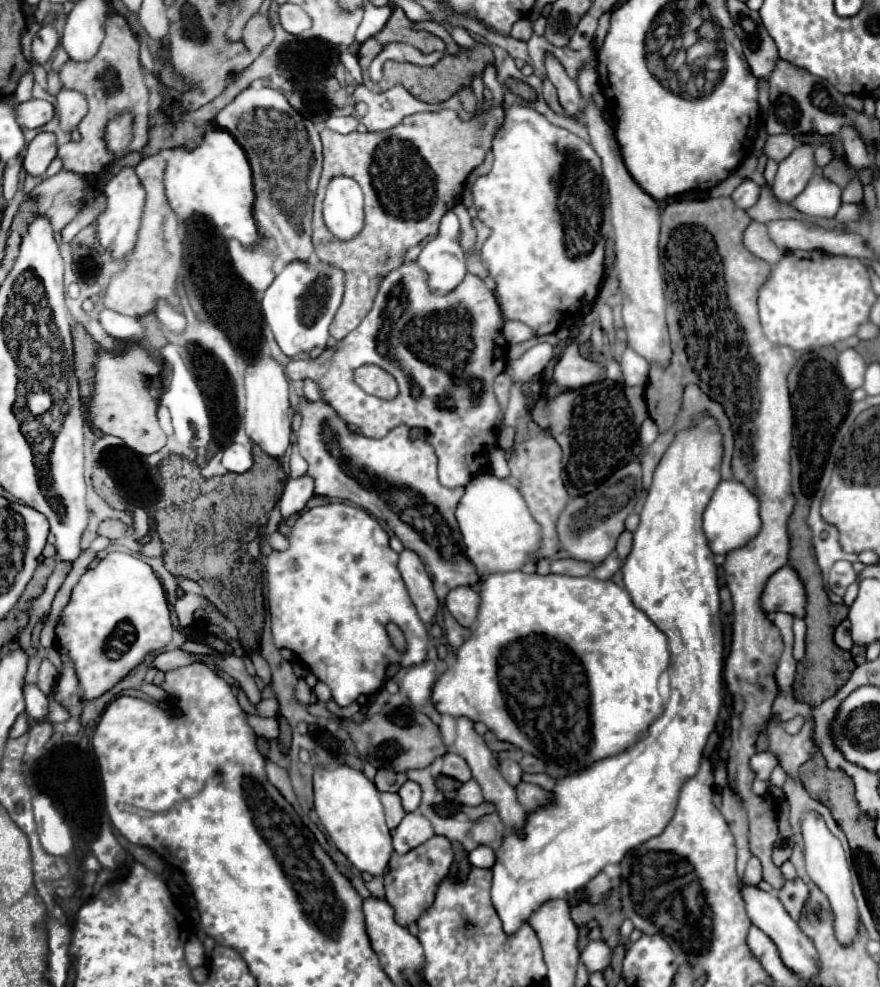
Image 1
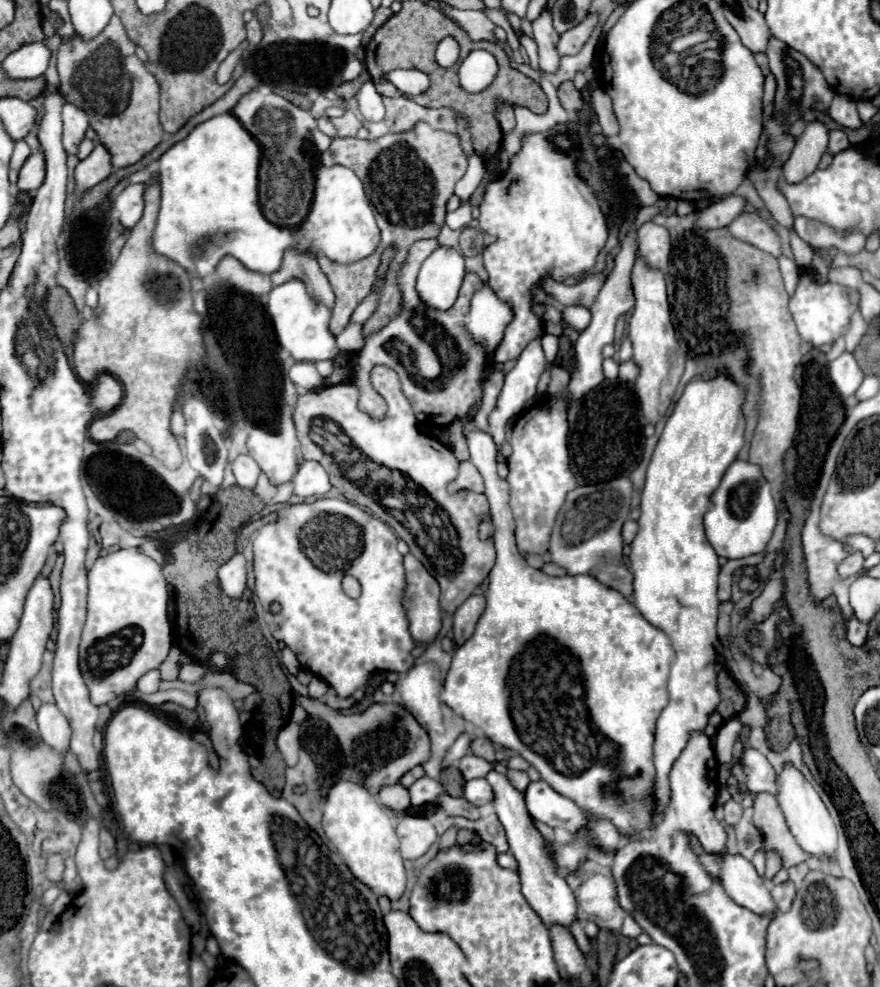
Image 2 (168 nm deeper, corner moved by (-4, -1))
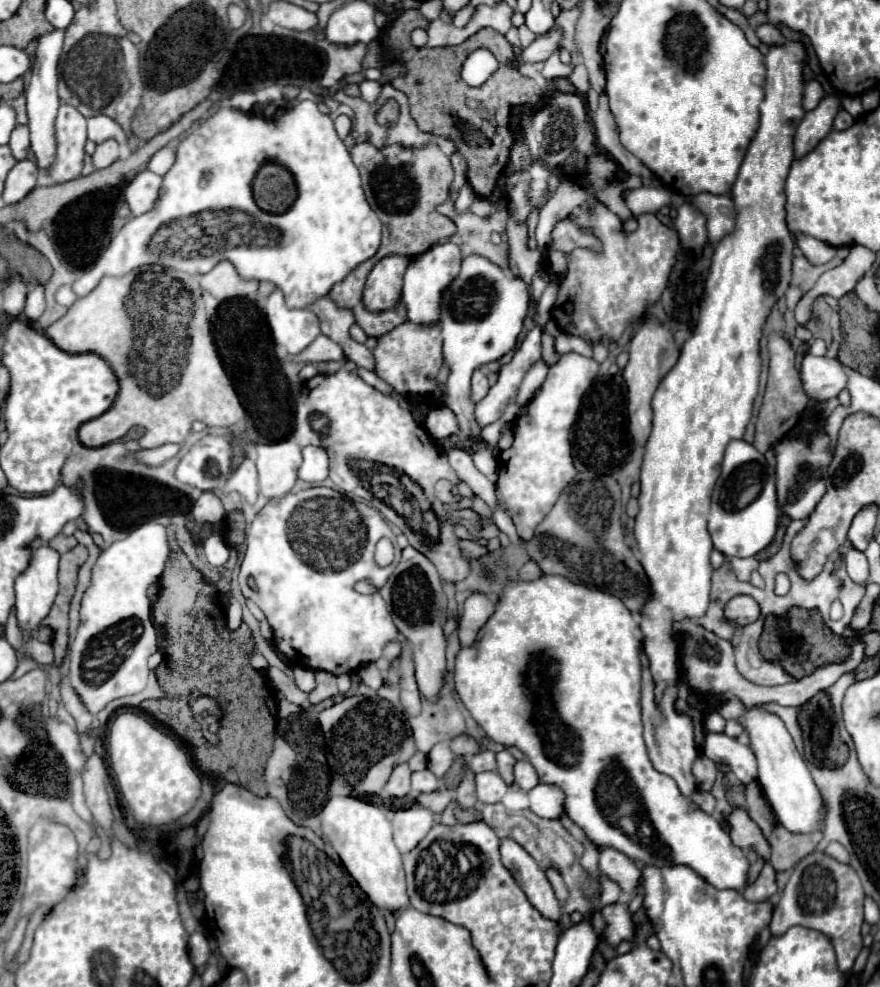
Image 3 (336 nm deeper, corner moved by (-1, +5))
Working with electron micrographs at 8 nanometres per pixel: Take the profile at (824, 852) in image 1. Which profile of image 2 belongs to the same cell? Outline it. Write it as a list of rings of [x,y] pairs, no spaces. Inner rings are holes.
[[[784,763],[782,771],[776,777],[776,801],[778,807],[786,819],[786,825],[790,829],[790,833],[794,835],[794,839],[798,841],[798,845],[808,851],[814,857],[822,857],[822,859],[834,859],[834,851],[836,851],[836,827],[832,823],[832,817],[826,809],[826,805],[822,803],[820,795],[816,793],[816,789],[812,787],[810,781],[804,779],[804,775],[792,765],[792,763]]]

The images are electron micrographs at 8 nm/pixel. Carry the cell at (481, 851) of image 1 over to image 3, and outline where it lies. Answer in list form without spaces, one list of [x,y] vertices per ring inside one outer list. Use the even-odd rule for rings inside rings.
[[[501,841],[501,863],[515,877],[519,887],[529,897],[531,905],[545,917],[555,923],[561,923],[561,905],[553,893],[551,883],[535,863],[535,859],[515,841]]]

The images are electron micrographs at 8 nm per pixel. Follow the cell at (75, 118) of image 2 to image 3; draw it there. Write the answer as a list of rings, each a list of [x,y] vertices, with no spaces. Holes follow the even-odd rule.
[[[63,103],[57,115],[57,161],[49,171],[53,183],[65,183],[81,175],[87,141],[87,119],[77,107]]]

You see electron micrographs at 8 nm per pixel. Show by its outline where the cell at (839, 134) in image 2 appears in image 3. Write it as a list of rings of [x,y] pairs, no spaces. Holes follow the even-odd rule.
[[[841,109],[841,111],[837,113],[837,117],[835,117],[833,129],[835,129],[835,131],[845,131],[845,129],[849,129],[853,123],[855,123],[855,117],[851,117],[845,109]]]

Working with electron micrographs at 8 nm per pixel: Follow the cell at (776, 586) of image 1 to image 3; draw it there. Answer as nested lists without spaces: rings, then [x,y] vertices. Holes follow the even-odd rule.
[[[741,595],[741,597],[733,597],[733,601],[729,601],[725,605],[725,617],[731,623],[739,623],[739,625],[749,625],[753,621],[757,621],[757,617],[761,615],[761,609],[757,605],[757,601],[749,595]]]

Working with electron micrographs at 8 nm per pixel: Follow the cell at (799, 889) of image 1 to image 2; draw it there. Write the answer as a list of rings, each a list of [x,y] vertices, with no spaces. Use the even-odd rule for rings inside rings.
[[[784,881],[784,883],[780,883],[780,885],[774,885],[770,893],[772,893],[772,899],[774,899],[774,903],[776,903],[778,911],[786,913],[786,911],[790,909],[792,901],[794,901],[796,887],[794,887],[794,883],[792,883],[792,881]]]

